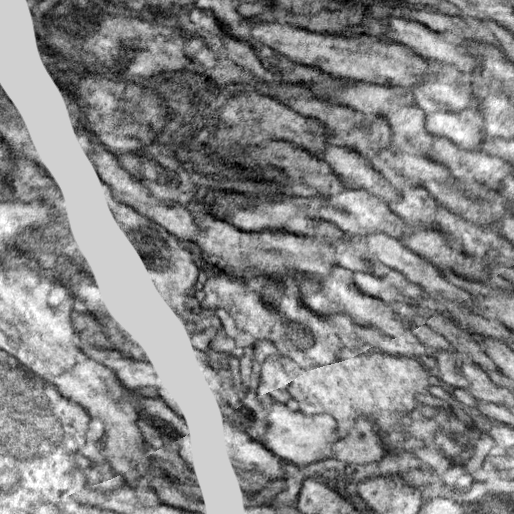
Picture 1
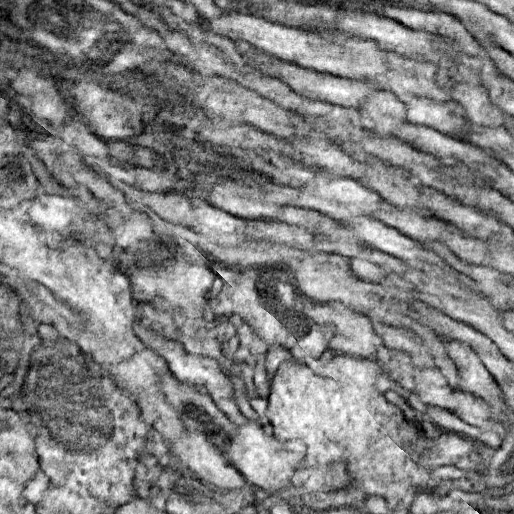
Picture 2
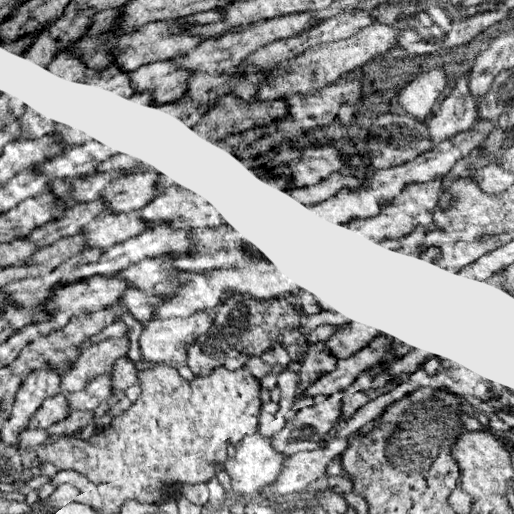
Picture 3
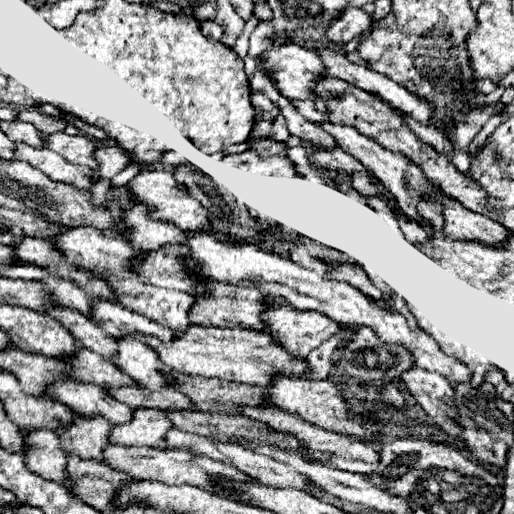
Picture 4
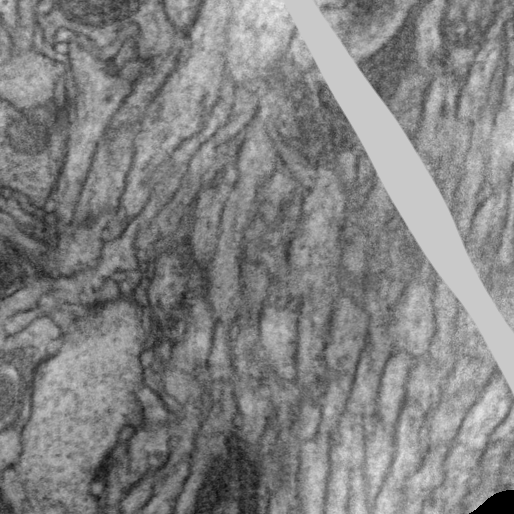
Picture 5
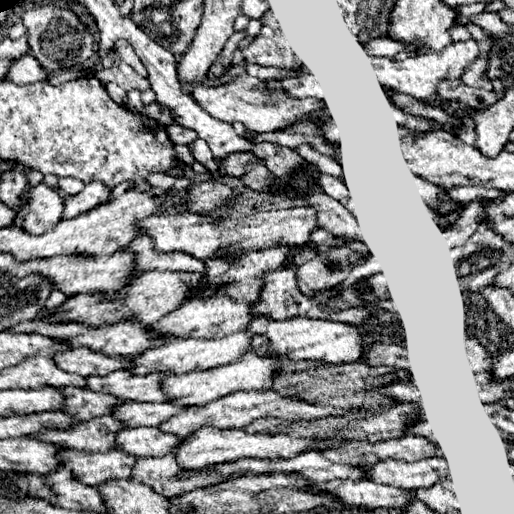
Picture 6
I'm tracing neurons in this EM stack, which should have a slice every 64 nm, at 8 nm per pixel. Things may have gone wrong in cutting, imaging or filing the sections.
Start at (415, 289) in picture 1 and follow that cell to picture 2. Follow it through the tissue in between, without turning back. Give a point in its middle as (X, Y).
(371, 265)

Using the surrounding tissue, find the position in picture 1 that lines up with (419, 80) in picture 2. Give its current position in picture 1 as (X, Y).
(441, 86)

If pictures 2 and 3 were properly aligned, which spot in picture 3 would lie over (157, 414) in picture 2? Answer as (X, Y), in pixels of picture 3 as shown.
(338, 438)

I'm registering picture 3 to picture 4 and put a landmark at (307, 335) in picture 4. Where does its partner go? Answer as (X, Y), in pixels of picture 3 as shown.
(343, 158)

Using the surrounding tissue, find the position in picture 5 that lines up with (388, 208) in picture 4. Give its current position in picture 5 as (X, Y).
(196, 148)

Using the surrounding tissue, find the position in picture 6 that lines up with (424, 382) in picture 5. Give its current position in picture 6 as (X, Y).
(143, 470)

